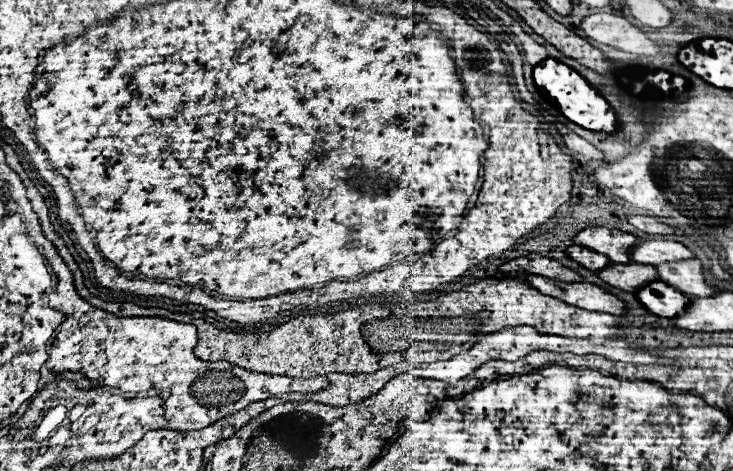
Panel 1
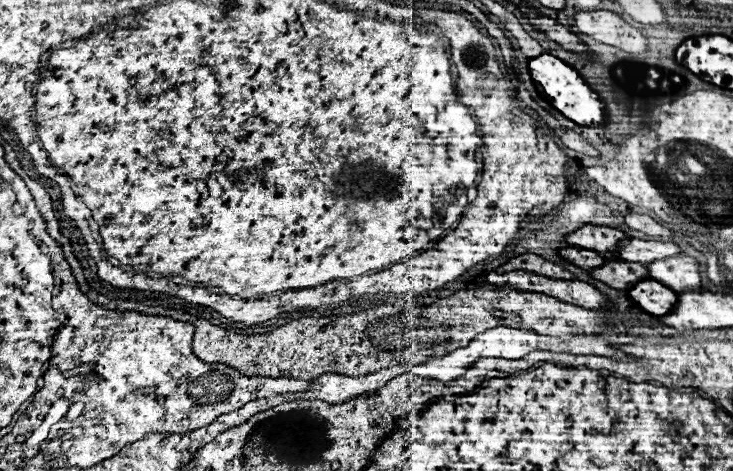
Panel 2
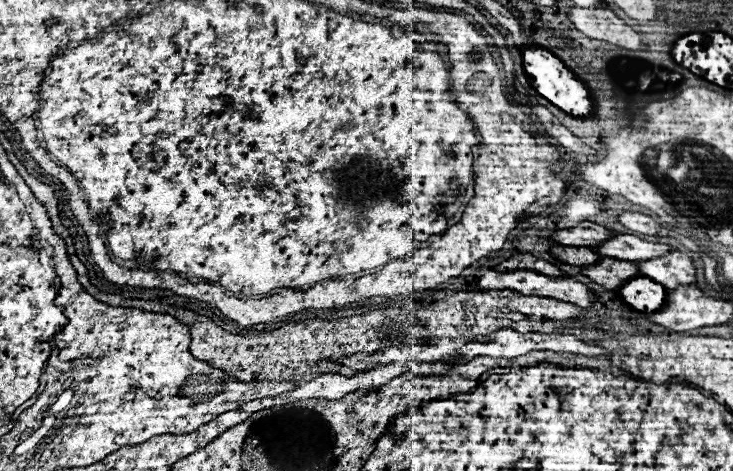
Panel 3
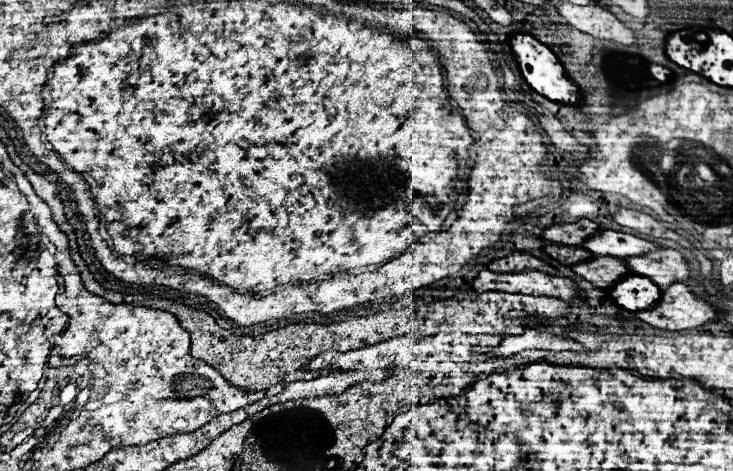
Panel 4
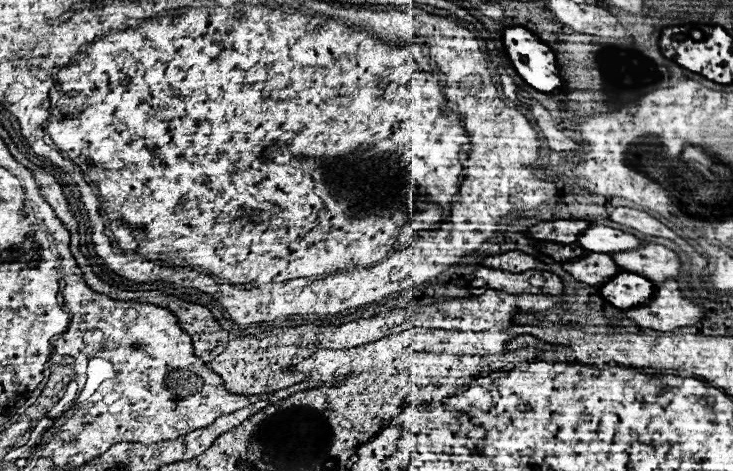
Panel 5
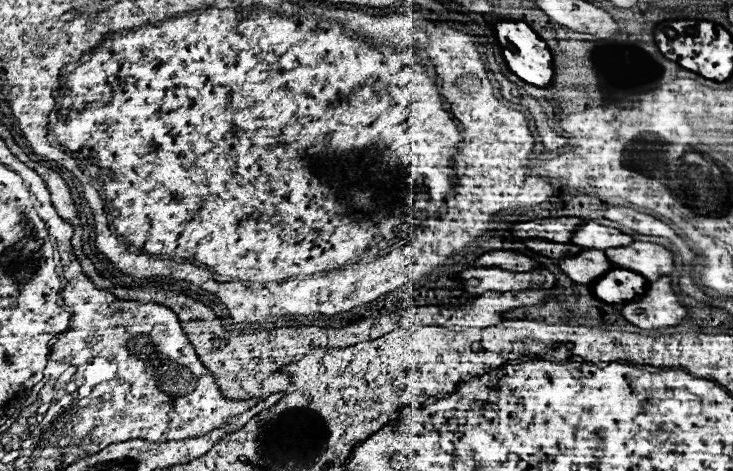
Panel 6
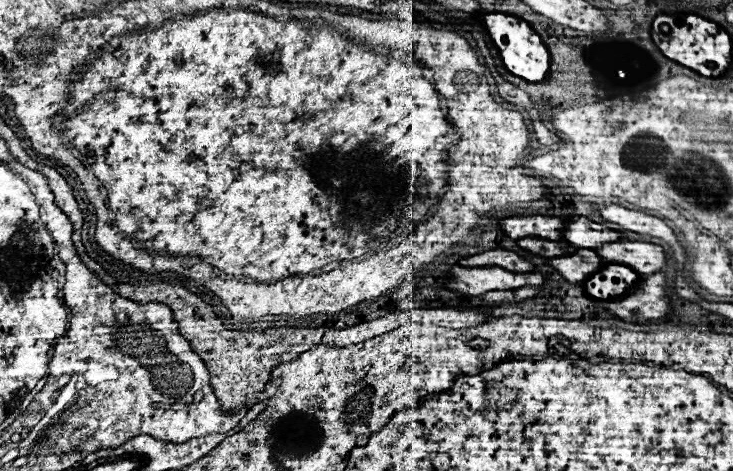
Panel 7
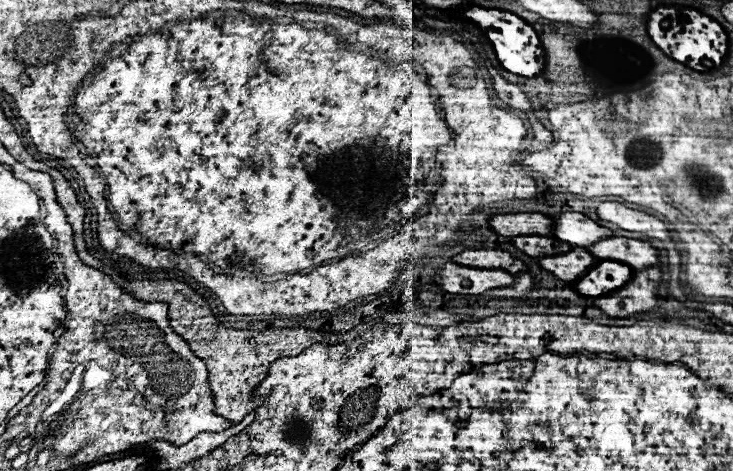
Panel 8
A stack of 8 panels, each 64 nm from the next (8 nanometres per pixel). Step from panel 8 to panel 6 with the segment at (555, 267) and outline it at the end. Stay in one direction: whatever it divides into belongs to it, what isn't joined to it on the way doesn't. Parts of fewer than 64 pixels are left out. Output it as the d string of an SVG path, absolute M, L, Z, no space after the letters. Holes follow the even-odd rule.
M580 252L574 258L564 258L558 262L564 274L568 274L578 284L592 284L608 270L614 268L610 260L606 260L604 252Z

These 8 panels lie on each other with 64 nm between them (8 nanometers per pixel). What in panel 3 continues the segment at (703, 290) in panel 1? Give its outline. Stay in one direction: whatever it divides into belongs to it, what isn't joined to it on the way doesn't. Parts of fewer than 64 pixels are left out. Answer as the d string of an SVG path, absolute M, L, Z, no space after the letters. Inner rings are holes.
M670 252L666 256L646 260L638 264L642 276L652 278L654 282L662 284L668 290L674 290L678 286L690 286L696 284L696 270L692 260L682 252Z

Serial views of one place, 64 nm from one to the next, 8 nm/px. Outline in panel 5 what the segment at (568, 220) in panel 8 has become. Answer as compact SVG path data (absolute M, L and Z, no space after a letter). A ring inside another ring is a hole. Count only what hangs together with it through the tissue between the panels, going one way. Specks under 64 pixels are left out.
M592 226L580 238L580 246L588 252L598 254L616 254L616 252L630 252L636 248L646 246L646 242L638 240L632 234L624 234L622 230L606 228L606 226Z

